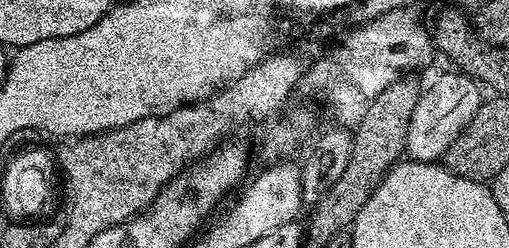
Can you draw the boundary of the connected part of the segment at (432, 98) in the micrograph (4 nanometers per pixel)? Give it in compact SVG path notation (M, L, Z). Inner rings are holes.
M449 69L446 75L439 76L430 87L426 86L407 125L405 155L410 160L422 163L440 160L451 141L455 141L455 137L459 137L459 133L467 129L471 117L475 117L475 113L480 109L483 102L481 91L482 84L456 69Z

